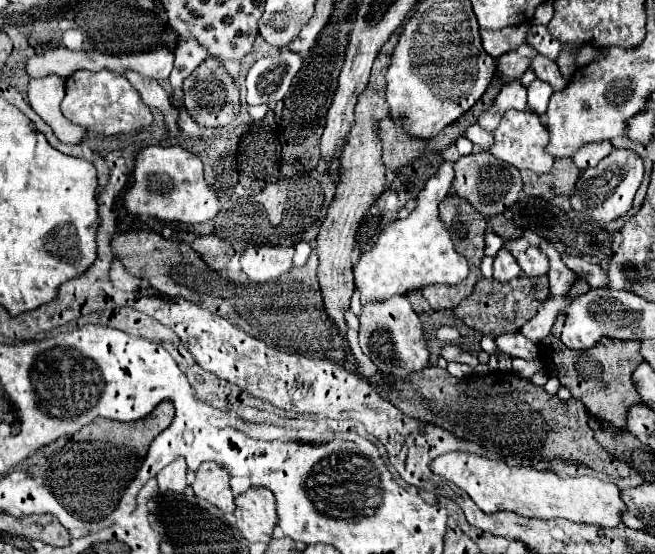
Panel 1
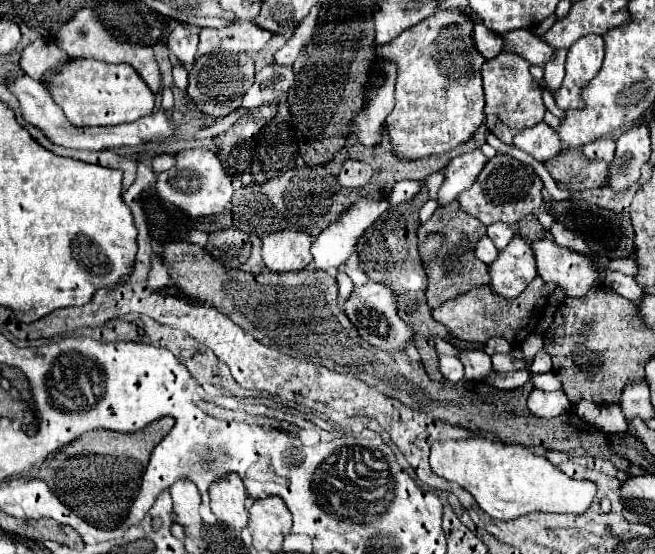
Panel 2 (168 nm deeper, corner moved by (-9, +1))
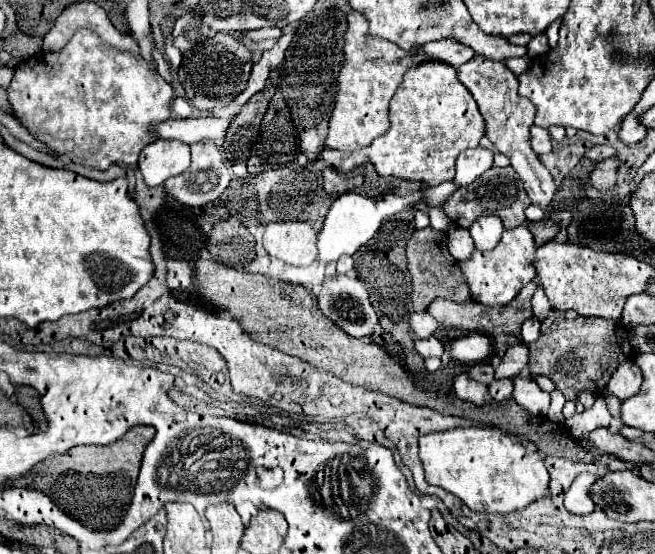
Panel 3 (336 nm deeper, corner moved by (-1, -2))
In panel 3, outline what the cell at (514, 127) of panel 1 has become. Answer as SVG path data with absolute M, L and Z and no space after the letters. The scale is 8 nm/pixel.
M532 125L530 127L530 145L536 151L536 155L544 155L552 151L552 143L550 143L550 135L546 129Z

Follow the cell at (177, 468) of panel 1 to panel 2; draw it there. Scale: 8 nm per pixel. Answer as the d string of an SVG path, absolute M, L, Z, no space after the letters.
M178 480L172 488L172 504L176 514L176 524L180 524L186 536L202 536L202 518L200 518L200 494L190 480Z

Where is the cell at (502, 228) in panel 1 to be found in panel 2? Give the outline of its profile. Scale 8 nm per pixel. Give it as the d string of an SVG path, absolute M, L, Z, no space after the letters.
M534 214L526 216L526 220L522 220L522 224L518 224L518 228L520 228L522 238L526 238L528 242L534 242L534 240L540 240L546 236L546 230L542 228L542 224L538 222L538 218Z

